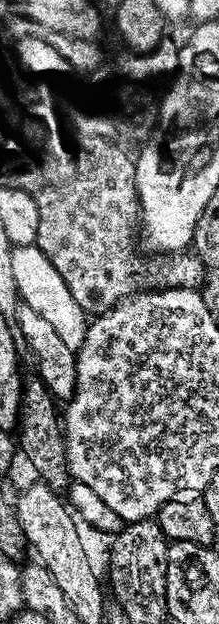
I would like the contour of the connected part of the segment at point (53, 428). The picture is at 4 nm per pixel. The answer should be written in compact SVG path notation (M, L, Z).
M40 378L26 379L21 390L21 415L19 417L19 448L29 459L29 464L38 472L40 479L54 492L61 494L71 483L68 468L67 446L58 401L49 387Z

